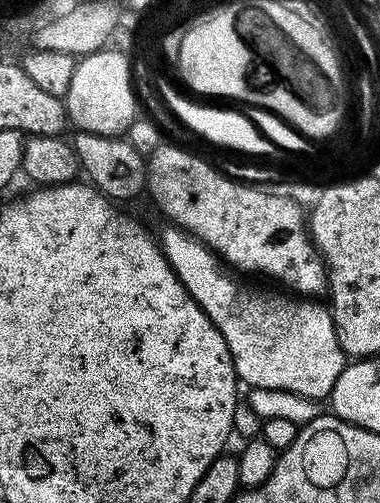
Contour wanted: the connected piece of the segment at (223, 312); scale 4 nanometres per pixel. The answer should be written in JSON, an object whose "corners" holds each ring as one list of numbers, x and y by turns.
{"corners":[[166,226,160,235,160,247,188,294,220,330,232,354,234,372,243,385,288,390,315,402,329,397,348,357,340,346,334,317,325,303,282,290,269,292,266,288,241,284,209,246,184,228]]}

